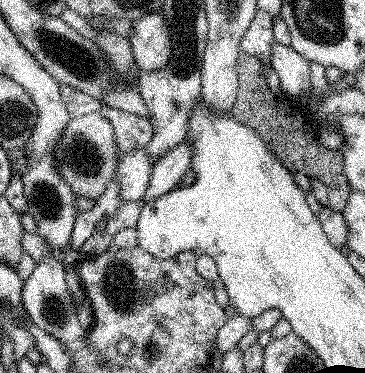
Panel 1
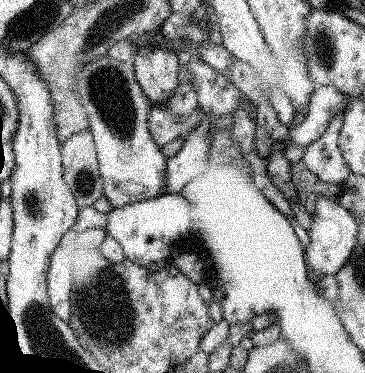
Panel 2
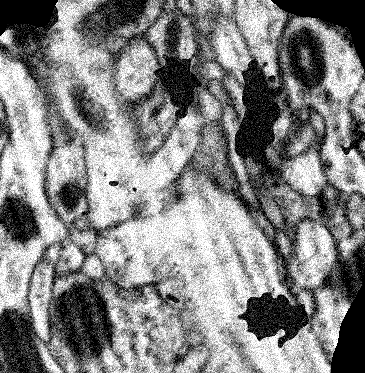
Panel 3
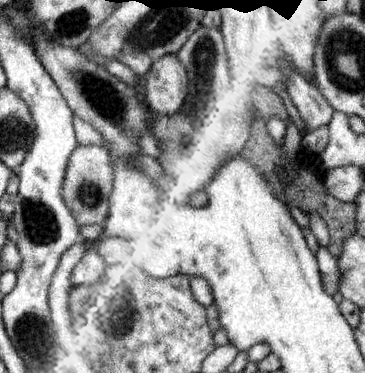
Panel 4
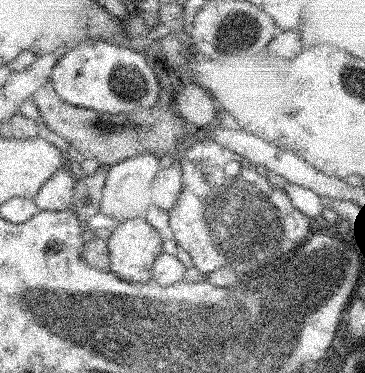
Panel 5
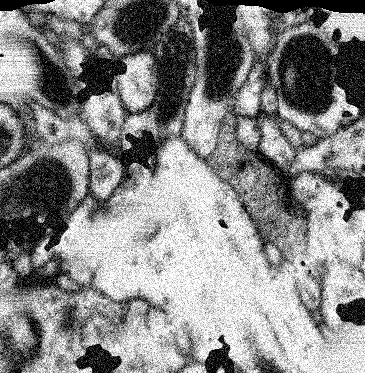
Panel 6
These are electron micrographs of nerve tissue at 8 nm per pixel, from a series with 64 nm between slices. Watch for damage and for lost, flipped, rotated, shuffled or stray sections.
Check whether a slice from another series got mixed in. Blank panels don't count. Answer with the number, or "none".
5

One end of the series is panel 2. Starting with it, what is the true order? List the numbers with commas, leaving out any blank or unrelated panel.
2, 3, 4, 1, 6

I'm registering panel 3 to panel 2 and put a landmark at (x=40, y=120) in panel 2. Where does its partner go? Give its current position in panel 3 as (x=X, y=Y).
(x=30, y=134)

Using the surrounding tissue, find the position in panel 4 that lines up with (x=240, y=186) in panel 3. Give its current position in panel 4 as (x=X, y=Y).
(x=283, y=192)

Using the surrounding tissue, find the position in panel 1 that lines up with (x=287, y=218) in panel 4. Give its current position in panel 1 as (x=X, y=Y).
(x=282, y=177)

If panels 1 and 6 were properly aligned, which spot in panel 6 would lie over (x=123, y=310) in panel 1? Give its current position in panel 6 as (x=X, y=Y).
(x=70, y=347)

